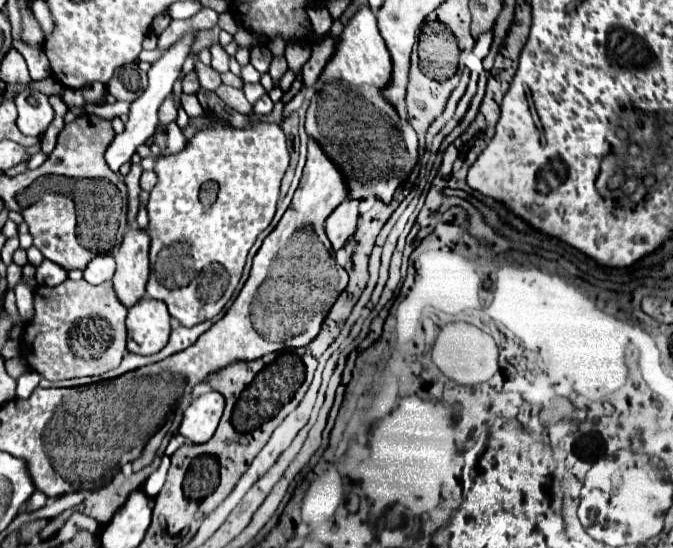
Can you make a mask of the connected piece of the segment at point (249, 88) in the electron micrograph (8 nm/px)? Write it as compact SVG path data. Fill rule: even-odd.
M246 83L242 91L244 91L246 99L250 101L250 105L254 105L254 103L256 103L256 101L258 101L258 99L260 99L264 93L266 93L266 91L264 91L264 87L262 87L260 83L256 83L256 85L252 85L252 83Z

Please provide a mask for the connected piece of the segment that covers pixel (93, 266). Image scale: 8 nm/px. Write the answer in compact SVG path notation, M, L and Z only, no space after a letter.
M110 253L96 255L84 271L84 279L90 285L100 285L100 283L112 279L112 275L114 275L114 259Z

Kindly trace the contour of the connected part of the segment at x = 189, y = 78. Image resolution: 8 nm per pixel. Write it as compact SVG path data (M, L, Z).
M190 71L190 73L184 77L184 81L182 81L182 91L188 93L188 95L192 95L192 93L198 93L198 89L200 89L198 75L196 75L196 71Z

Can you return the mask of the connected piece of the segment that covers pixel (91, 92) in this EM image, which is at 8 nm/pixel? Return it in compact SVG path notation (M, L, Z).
M92 83L92 85L82 89L82 95L84 95L86 103L98 103L104 97L104 85L102 83Z

